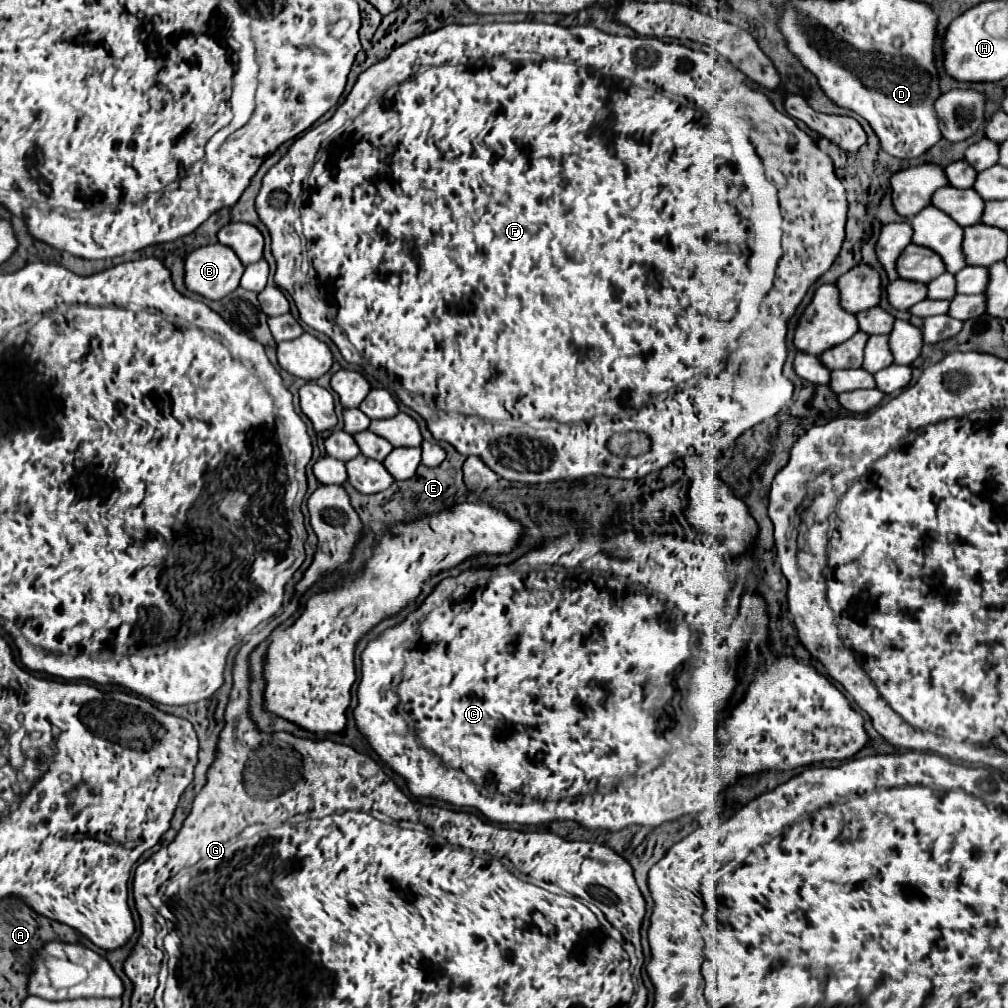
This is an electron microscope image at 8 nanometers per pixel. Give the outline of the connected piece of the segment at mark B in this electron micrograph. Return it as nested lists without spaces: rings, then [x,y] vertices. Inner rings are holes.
[[[208,244],[188,254],[184,284],[190,292],[208,300],[220,300],[238,288],[244,266],[232,248]]]

